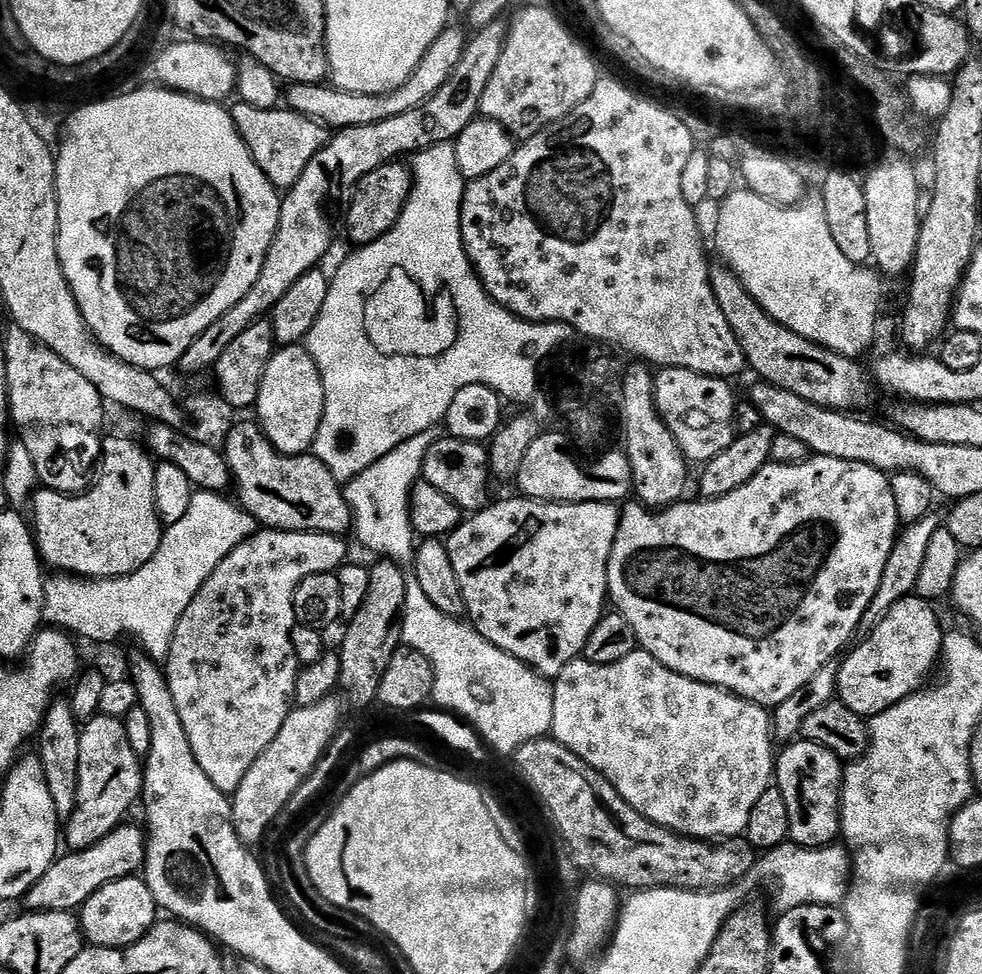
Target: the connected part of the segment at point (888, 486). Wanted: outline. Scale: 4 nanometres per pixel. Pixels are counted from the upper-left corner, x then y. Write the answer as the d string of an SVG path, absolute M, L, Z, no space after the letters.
M813 455L801 464L770 462L758 470L758 474L754 474L746 486L738 486L738 490L722 494L722 498L695 499L685 498L679 504L659 510L645 508L639 502L623 505L614 550L608 563L608 595L615 611L622 613L626 622L634 626L637 645L658 658L662 666L691 680L713 684L758 706L774 710L786 702L786 698L798 694L798 690L802 690L802 686L806 686L806 682L810 682L810 678L814 678L822 666L833 663L853 643L852 635L860 632L862 614L866 614L866 606L870 606L874 594L878 594L878 582L882 582L882 570L886 570L886 558L890 558L890 550L894 550L896 537L902 531L898 506L894 506L891 479L885 473L874 470L874 466L862 466L862 462L842 462L842 458Z

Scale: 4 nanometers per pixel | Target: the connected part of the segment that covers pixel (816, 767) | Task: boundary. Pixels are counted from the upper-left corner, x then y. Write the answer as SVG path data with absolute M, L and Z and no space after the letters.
M803 738L789 743L784 753L776 756L776 767L774 769L774 784L779 788L782 798L786 798L786 810L790 810L790 830L788 831L791 843L801 844L803 848L826 848L840 836L840 787L844 784L845 765L826 746L815 744Z

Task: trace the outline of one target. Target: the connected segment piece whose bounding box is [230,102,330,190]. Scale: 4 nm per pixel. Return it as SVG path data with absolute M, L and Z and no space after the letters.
M241 102L234 104L230 108L234 126L242 142L246 142L254 162L258 162L262 174L266 174L268 181L277 190L292 188L294 182L302 178L302 170L310 166L310 158L314 158L314 154L318 154L318 150L330 139L329 133L316 121L293 112L287 107L259 109Z

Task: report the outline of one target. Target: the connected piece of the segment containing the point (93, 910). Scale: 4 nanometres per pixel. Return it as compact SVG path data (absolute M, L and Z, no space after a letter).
M139 875L127 876L102 886L78 909L84 939L93 948L128 948L138 942L158 922L158 909L150 886Z

